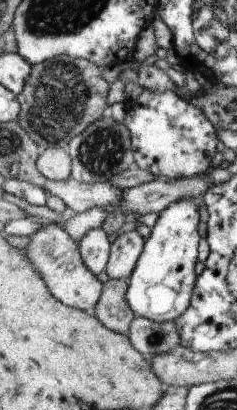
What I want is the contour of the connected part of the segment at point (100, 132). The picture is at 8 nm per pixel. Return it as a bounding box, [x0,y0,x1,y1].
[67,117,135,184]

